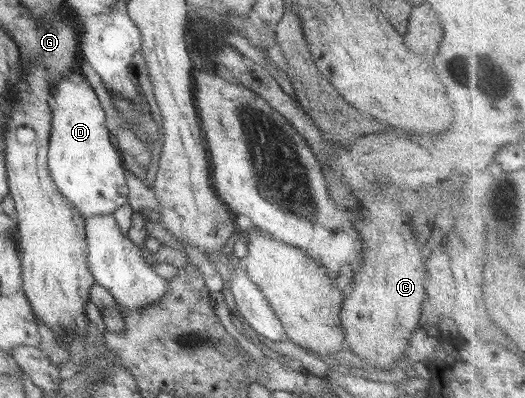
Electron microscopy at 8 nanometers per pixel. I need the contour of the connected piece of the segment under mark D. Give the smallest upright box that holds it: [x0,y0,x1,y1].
[48,75,129,220]

